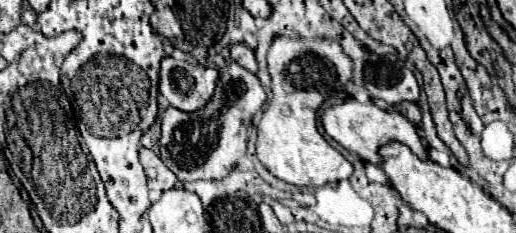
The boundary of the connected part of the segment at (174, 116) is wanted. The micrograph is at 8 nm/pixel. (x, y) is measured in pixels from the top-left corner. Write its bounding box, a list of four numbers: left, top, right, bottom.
[159,62,267,182]

